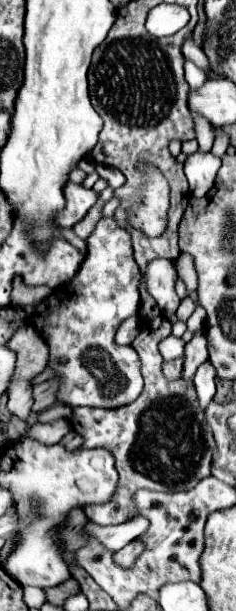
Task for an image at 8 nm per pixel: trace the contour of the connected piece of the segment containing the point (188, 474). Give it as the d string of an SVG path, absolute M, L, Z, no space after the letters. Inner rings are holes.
M158 316L146 322L134 340L134 350L142 362L144 390L142 394L126 406L104 410L104 408L72 408L70 424L76 434L84 438L84 448L106 448L114 456L116 470L120 474L118 490L110 502L84 506L84 514L90 522L108 526L120 524L134 516L132 494L138 488L150 490L190 490L202 478L210 476L210 464L216 452L216 442L212 430L208 428L204 414L198 406L198 398L194 386L186 380L166 380L162 376L162 356L158 352L158 344L170 336L172 324L170 320Z

